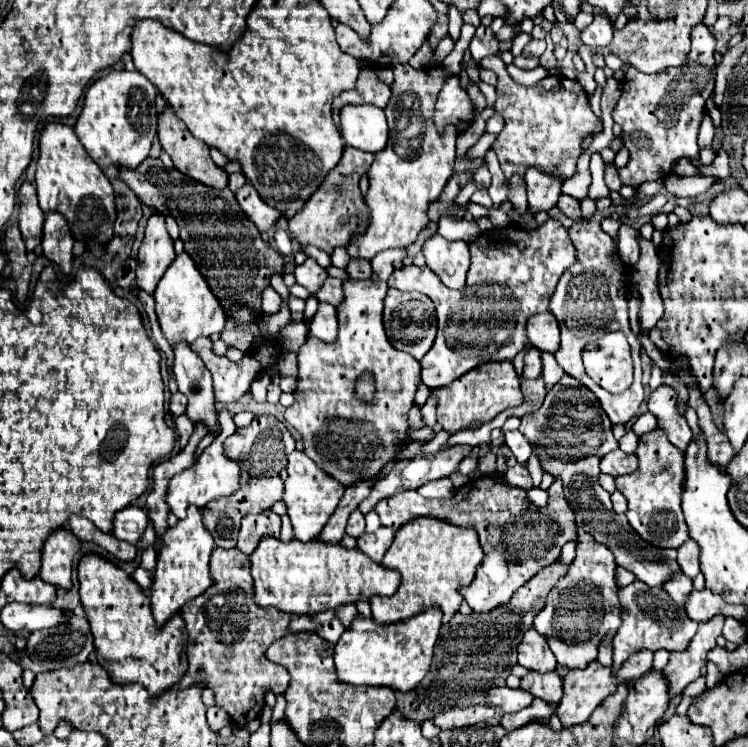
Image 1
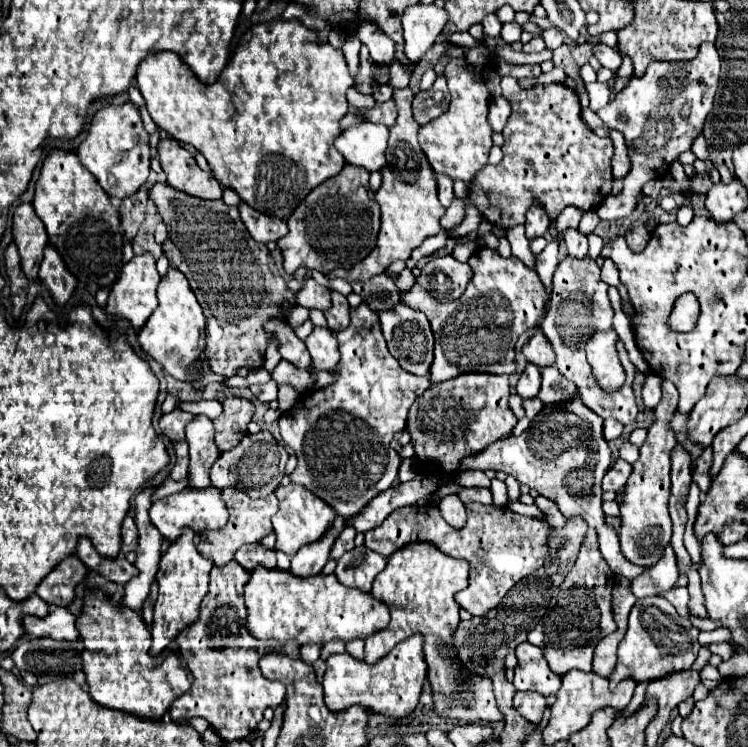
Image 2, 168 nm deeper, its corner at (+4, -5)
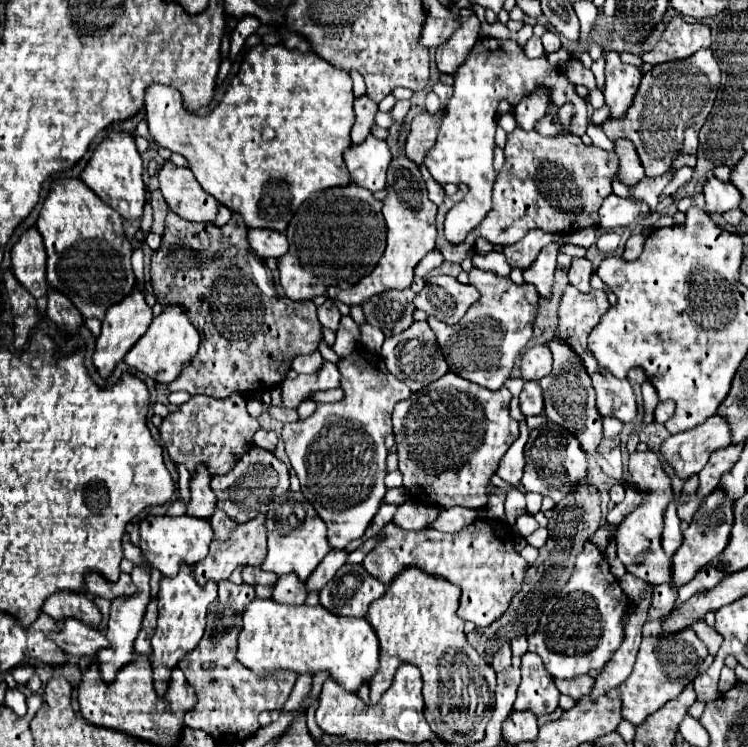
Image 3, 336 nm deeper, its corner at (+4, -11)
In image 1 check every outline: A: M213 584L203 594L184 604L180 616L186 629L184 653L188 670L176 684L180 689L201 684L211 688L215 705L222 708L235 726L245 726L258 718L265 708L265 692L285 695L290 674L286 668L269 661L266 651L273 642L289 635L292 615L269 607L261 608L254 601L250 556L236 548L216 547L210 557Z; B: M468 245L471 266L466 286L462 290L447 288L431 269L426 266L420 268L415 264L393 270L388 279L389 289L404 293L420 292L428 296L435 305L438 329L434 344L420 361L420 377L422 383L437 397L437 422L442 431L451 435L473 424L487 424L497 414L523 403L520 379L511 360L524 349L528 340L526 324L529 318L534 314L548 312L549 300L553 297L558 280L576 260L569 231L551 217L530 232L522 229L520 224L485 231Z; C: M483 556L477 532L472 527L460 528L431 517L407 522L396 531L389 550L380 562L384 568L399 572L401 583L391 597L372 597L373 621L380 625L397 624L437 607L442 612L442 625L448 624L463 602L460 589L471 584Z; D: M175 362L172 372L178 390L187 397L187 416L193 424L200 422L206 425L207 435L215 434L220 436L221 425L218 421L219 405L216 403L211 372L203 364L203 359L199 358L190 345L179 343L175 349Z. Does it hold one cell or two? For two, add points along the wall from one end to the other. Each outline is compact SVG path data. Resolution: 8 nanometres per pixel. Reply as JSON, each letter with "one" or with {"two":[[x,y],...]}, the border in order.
{"A":"one","B":{"two":[[510,362],[507,360],[489,360],[479,363],[453,381],[432,391]]},"C":"one","D":"one"}

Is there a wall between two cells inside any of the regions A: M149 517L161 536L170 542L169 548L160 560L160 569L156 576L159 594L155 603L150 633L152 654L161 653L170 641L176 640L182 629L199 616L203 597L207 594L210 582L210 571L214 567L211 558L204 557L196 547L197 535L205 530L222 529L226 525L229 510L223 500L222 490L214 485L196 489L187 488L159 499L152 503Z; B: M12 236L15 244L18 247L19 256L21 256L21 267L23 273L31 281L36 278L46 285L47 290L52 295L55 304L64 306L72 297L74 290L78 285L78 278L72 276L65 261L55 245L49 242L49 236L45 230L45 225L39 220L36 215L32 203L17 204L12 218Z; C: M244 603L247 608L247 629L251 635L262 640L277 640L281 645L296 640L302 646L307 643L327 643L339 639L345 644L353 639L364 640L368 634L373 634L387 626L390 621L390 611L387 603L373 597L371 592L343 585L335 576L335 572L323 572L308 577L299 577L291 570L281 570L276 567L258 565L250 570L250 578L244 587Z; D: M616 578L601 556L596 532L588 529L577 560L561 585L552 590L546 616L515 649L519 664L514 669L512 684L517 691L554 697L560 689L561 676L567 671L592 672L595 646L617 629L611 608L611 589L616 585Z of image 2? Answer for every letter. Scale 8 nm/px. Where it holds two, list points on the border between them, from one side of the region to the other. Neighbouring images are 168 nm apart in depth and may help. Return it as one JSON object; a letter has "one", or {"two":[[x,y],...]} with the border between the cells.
{"A":{"two":[[196,535],[187,526],[170,542]]},"B":{"two":[[49,242],[43,248],[37,269],[38,277]]},"C":"one","D":{"two":[[526,640],[539,647],[548,666],[560,676]]}}

